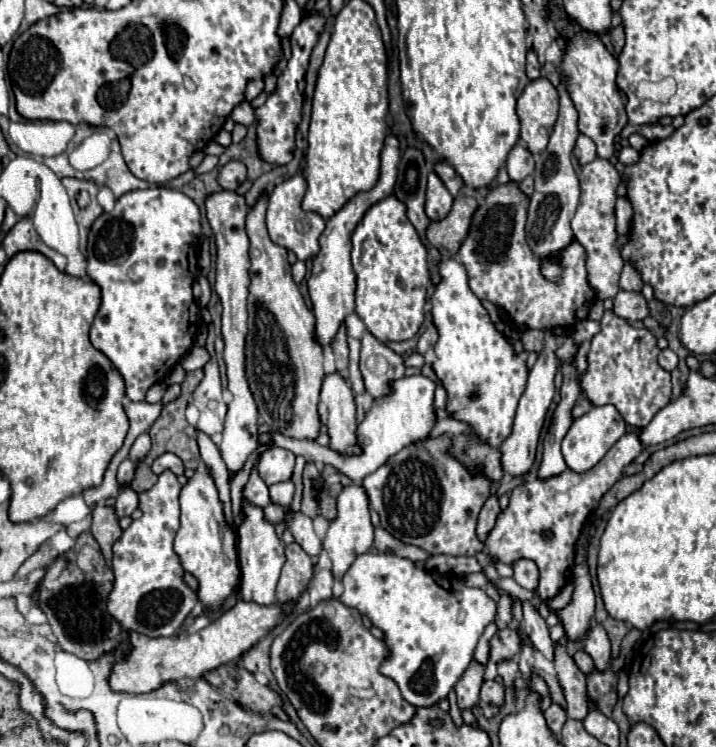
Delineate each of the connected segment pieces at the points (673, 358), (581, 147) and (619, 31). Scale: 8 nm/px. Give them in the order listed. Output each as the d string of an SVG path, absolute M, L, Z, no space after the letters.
M665 348L665 350L659 352L659 366L661 366L661 368L665 368L665 370L671 372L671 370L677 368L677 364L679 364L679 358L677 358L677 354L675 354L673 350Z
M581 134L581 136L577 138L577 144L575 144L573 154L575 154L579 166L585 166L585 164L589 164L591 160L595 160L595 158L597 158L597 152L595 152L595 144L593 144L593 140Z
M619 24L617 28L611 30L611 42L613 42L613 52L619 54L623 50L625 44L625 32L623 32L623 24Z

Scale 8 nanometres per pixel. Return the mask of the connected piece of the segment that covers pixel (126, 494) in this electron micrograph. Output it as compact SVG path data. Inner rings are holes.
M131 488L121 490L121 494L115 498L115 506L113 506L115 514L119 518L123 516L131 516L137 510L137 494Z

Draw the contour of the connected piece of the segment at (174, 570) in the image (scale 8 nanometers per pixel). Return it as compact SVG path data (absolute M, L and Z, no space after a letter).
M167 470L159 476L157 484L139 494L139 510L143 516L121 534L113 544L113 588L107 598L107 612L123 624L127 632L139 632L145 636L173 636L183 620L197 606L197 594L183 582L183 568L179 556L173 552L173 538L179 530L179 492L181 484L177 476Z

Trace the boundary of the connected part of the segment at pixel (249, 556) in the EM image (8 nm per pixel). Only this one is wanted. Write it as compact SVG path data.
M243 502L243 510L247 520L237 528L237 550L239 550L239 568L241 568L241 584L239 596L247 602L257 602L261 606L275 604L275 586L279 580L279 572L285 564L285 554L281 540L275 534L275 526L265 522L263 508L249 506Z

